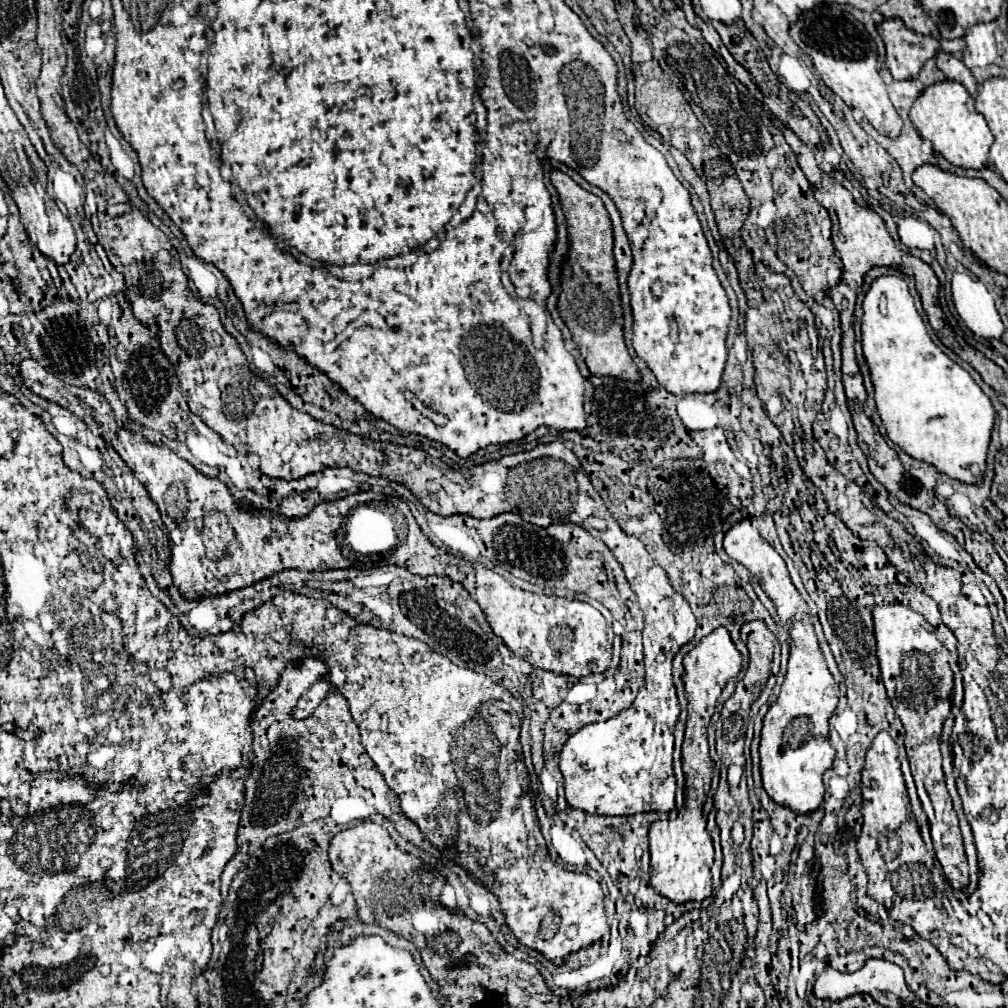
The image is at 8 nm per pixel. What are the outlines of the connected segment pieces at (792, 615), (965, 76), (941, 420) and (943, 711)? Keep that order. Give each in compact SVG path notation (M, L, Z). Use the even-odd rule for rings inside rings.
M748 518L736 522L724 534L724 550L730 558L748 568L762 590L770 596L790 634L788 672L776 702L764 716L760 740L760 768L762 784L776 804L786 804L794 812L814 812L822 804L824 784L822 774L832 766L836 756L828 738L828 720L838 704L838 684L828 672L826 660L818 650L818 640L808 616L804 598L794 588L782 556L760 536Z
M940 52L940 54L936 56L936 64L938 64L938 68L946 74L948 80L960 82L960 84L968 90L970 96L976 96L976 90L978 90L976 80L974 80L974 76L970 74L970 70L964 66L962 60L958 60L958 58L952 56L952 54Z
M878 276L862 308L862 348L888 438L908 456L932 464L950 478L966 484L982 480L996 418L988 396L932 342L902 278Z
M904 604L876 606L872 610L872 618L874 618L874 636L876 636L876 656L882 670L882 680L888 690L888 698L892 700L892 706L896 706L894 710L906 730L908 762L910 766L916 766L916 764L942 766L940 732L952 706L950 696L952 696L952 684L954 684L952 670L948 666L948 650L938 642L934 628L928 624L928 620Z

